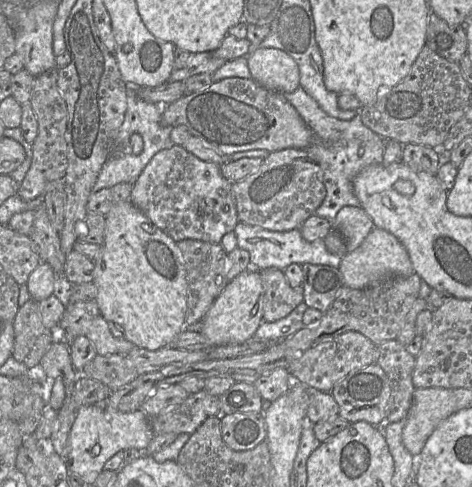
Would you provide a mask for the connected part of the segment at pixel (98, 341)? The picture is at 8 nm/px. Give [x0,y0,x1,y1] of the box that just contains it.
[58,300,135,355]

